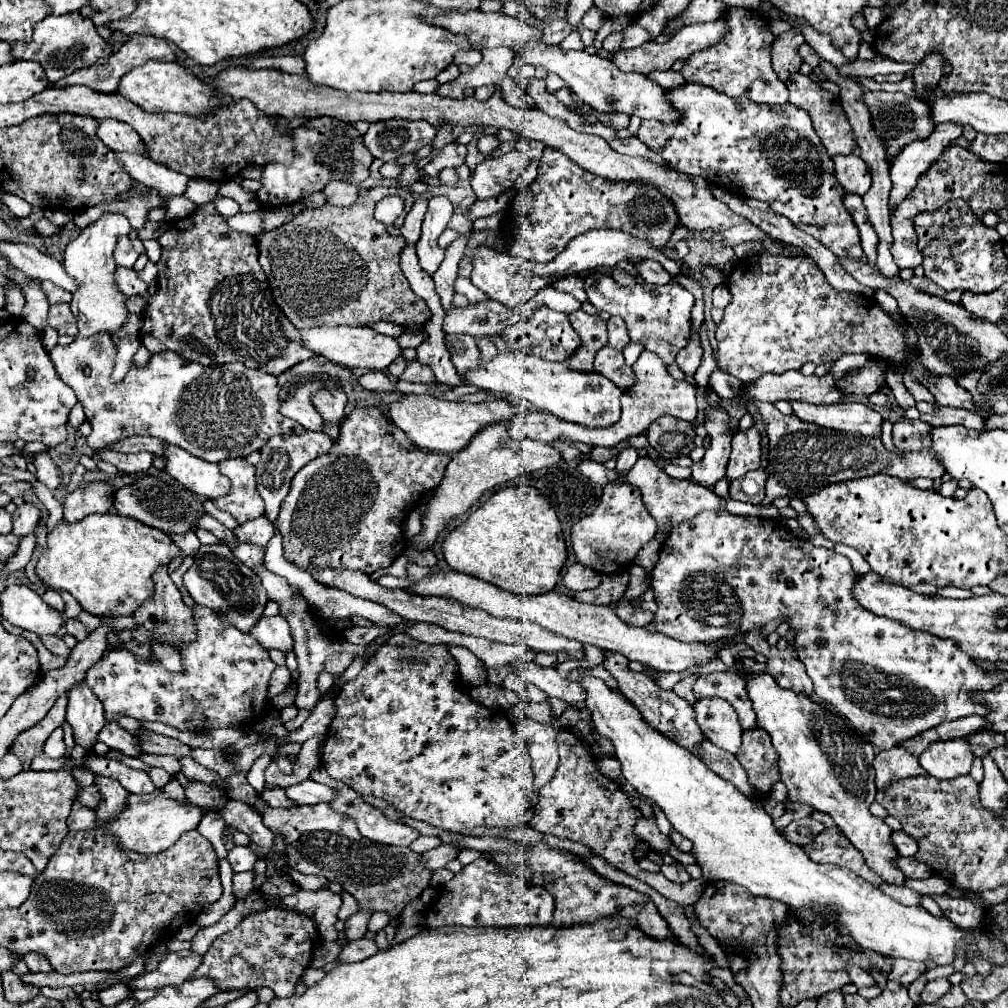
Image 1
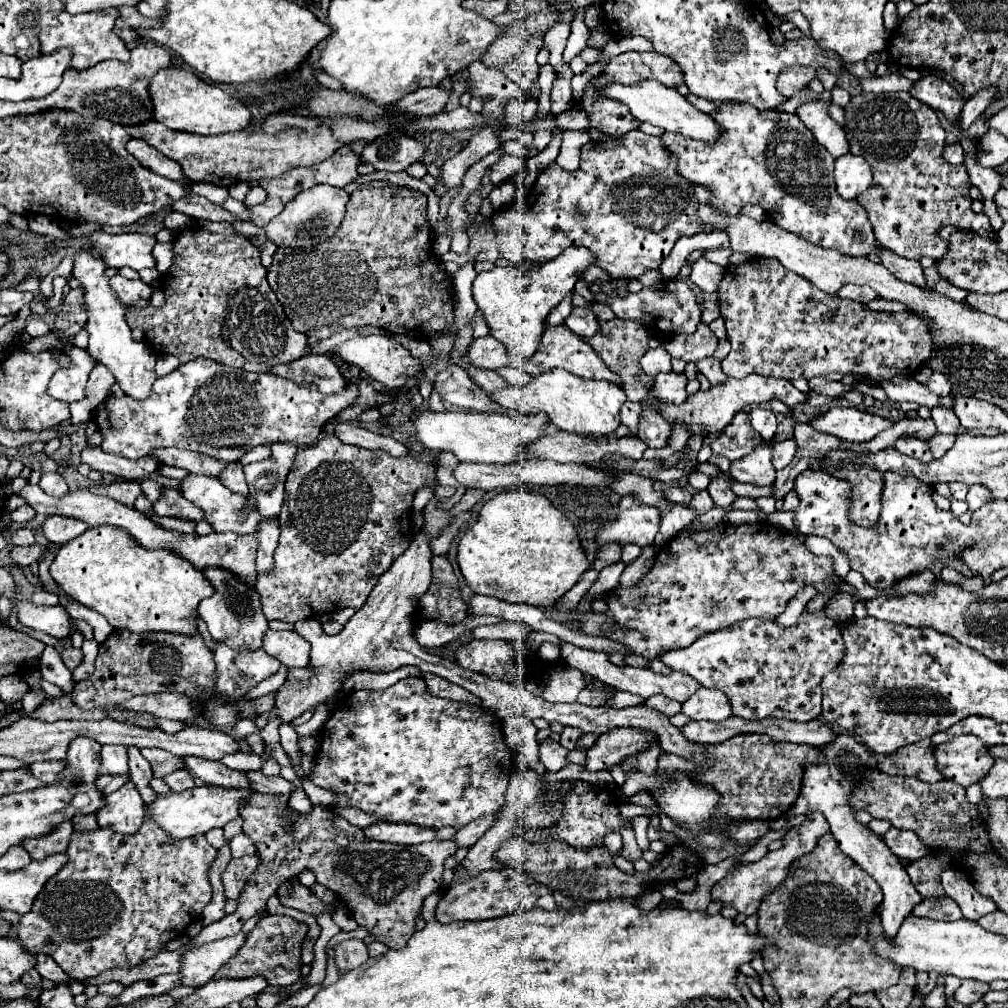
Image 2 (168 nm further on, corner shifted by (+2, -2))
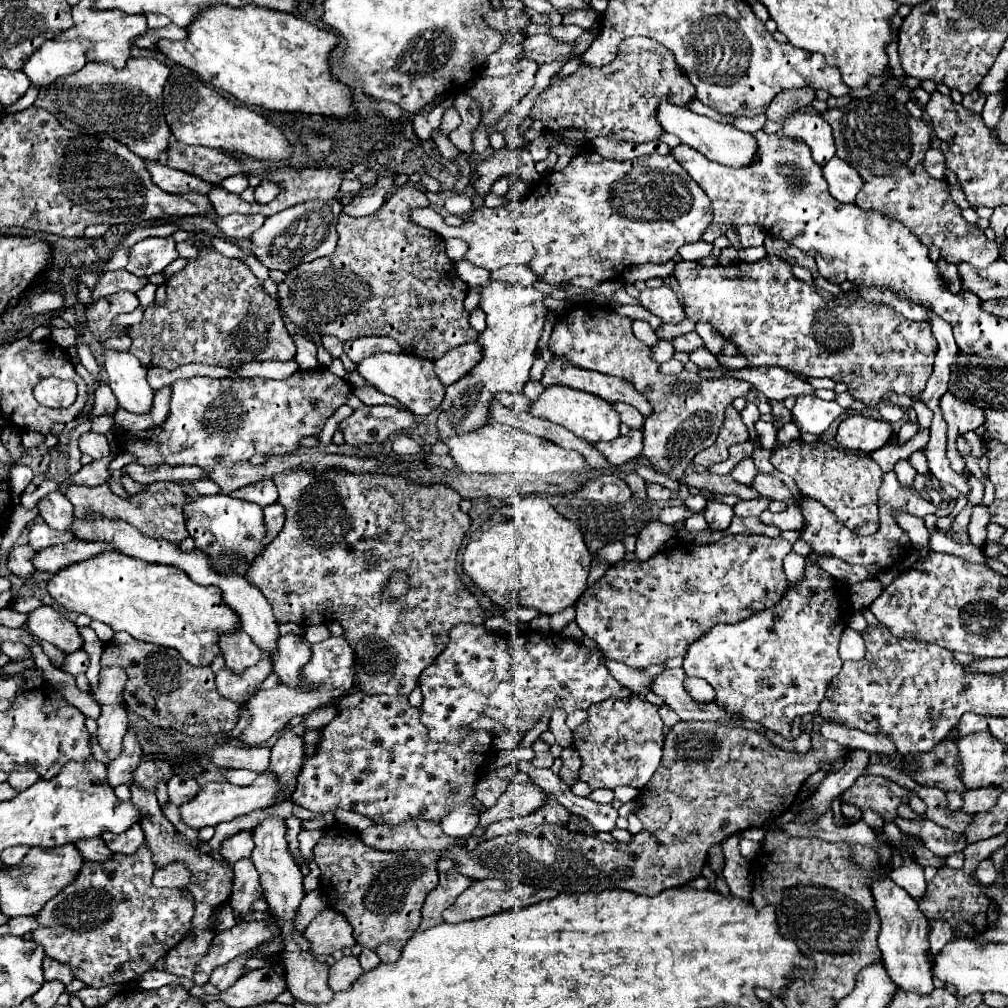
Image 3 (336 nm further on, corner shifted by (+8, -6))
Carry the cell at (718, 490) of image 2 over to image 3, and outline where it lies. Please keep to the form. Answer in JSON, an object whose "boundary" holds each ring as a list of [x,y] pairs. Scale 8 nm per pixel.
{"boundary":[[[708,501],[708,511],[704,513],[704,519],[708,521],[708,531],[726,531],[730,527],[732,517],[734,511],[730,505]]]}

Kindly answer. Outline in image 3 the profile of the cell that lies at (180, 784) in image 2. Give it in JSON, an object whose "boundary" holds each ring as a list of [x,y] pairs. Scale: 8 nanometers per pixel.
{"boundary":[[[172,777],[168,781],[168,795],[170,795],[170,801],[174,805],[184,805],[188,801],[192,801],[192,797],[196,797],[200,791],[200,785],[196,783],[196,779],[184,779],[184,777]]]}

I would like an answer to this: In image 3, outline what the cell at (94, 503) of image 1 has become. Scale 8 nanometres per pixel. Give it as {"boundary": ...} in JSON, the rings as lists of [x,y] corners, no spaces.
{"boundary":[[[34,523],[32,529],[30,529],[30,535],[28,535],[28,545],[34,549],[34,551],[42,551],[46,547],[52,547],[52,545],[58,545],[58,543],[68,543],[70,539],[74,539],[72,533],[60,533],[56,529],[50,529],[46,523]]]}

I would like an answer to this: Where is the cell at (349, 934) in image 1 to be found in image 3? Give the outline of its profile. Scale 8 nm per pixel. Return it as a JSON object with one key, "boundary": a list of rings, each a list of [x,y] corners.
{"boundary":[[[346,955],[340,961],[336,961],[330,971],[328,971],[328,987],[338,993],[338,991],[348,991],[354,981],[362,975],[362,967],[356,957]]]}

